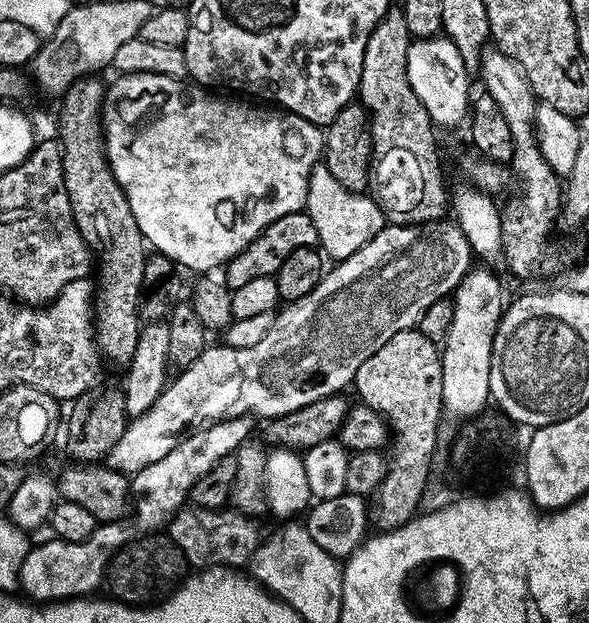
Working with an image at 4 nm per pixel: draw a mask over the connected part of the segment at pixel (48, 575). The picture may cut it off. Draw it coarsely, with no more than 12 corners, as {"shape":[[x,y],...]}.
{"shape":[[121,520],[86,540],[52,536],[22,562],[37,604],[95,595],[137,537]]}

